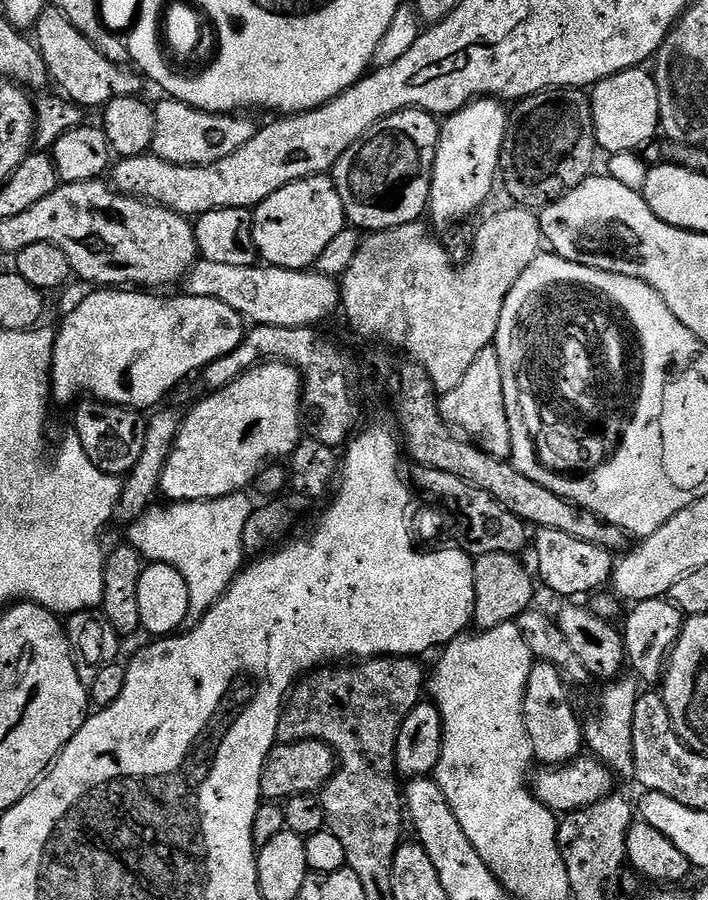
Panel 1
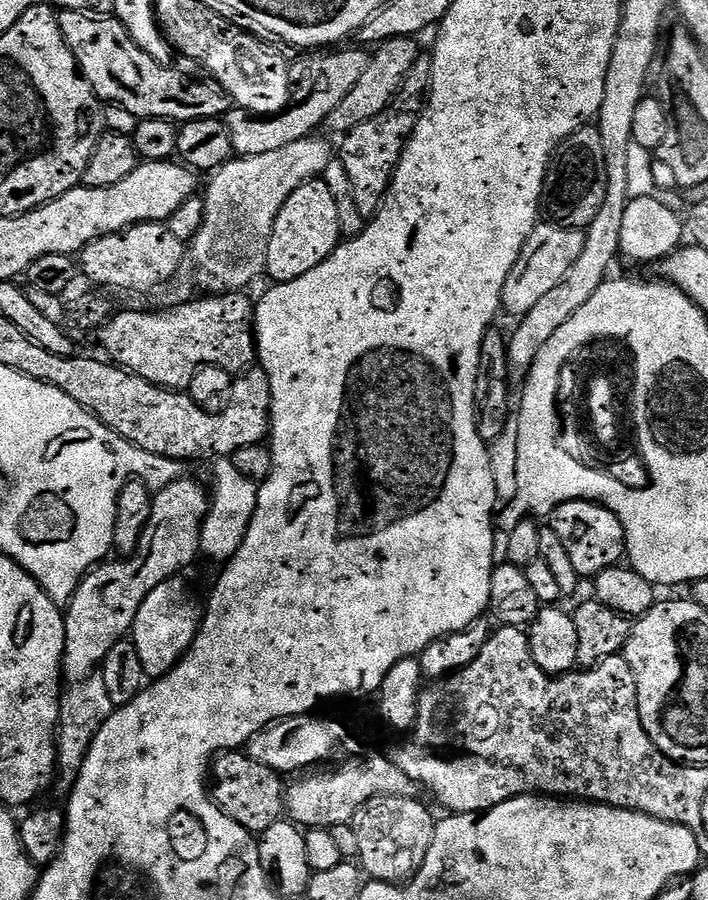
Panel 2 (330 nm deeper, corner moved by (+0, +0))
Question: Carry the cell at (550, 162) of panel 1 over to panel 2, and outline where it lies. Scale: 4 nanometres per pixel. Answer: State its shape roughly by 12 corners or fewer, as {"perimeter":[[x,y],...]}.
{"perimeter":[[599,127],[556,147],[542,208],[565,228],[587,229],[606,202]]}

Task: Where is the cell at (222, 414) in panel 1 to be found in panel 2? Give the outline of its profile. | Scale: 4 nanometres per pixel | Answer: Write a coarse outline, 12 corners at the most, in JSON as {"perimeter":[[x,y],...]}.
{"perimeter":[[210,492],[152,498],[140,545],[101,562],[64,612],[65,681],[81,684],[138,606],[201,555]]}

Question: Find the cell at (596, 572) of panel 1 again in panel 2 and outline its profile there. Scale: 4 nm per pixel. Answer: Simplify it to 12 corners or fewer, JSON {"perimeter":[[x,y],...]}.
{"perimeter":[[594,500],[562,502],[550,526],[582,578],[625,559],[624,527]]}

